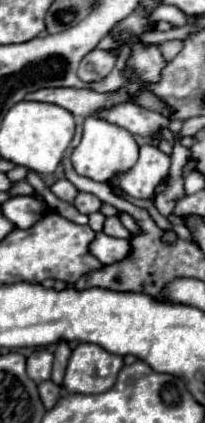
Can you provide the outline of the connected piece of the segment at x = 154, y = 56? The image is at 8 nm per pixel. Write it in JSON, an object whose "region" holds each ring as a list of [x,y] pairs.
{"region":[[[126,40],[122,42],[122,46],[112,48],[112,54],[120,56],[124,46],[130,48],[126,66],[132,68],[132,72],[136,74],[136,80],[150,84],[162,78],[162,70],[168,66],[168,62],[166,58],[162,58],[162,50],[156,44],[144,44],[142,40]]]}

